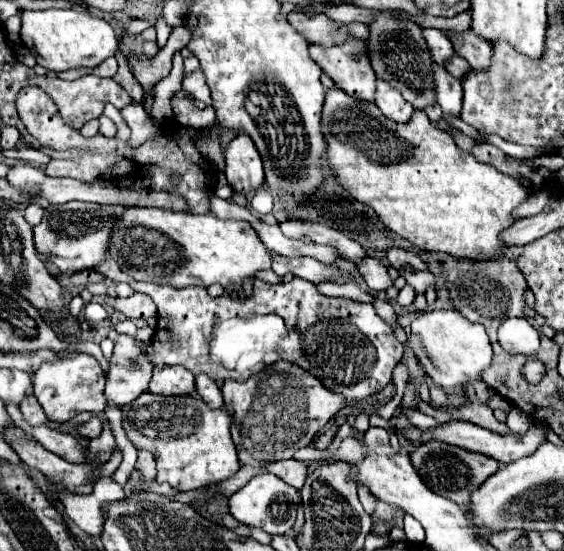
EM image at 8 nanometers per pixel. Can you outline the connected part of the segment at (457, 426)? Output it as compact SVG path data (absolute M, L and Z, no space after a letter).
M449 421L449 423L443 423L441 427L437 427L435 431L431 433L423 433L419 431L417 427L413 427L411 431L407 431L407 437L413 439L413 441L429 441L429 439L439 439L439 441L445 441L449 445L457 445L457 447L463 447L463 449L469 449L469 451L475 451L475 453L483 453L483 455L489 455L501 463L511 463L511 461L517 461L521 457L527 457L531 453L537 451L537 447L541 443L547 441L547 427L543 427L543 423L531 423L529 431L527 433L495 433L495 431L489 431L489 429L483 429L479 425L473 425L473 423L467 423L467 421Z

